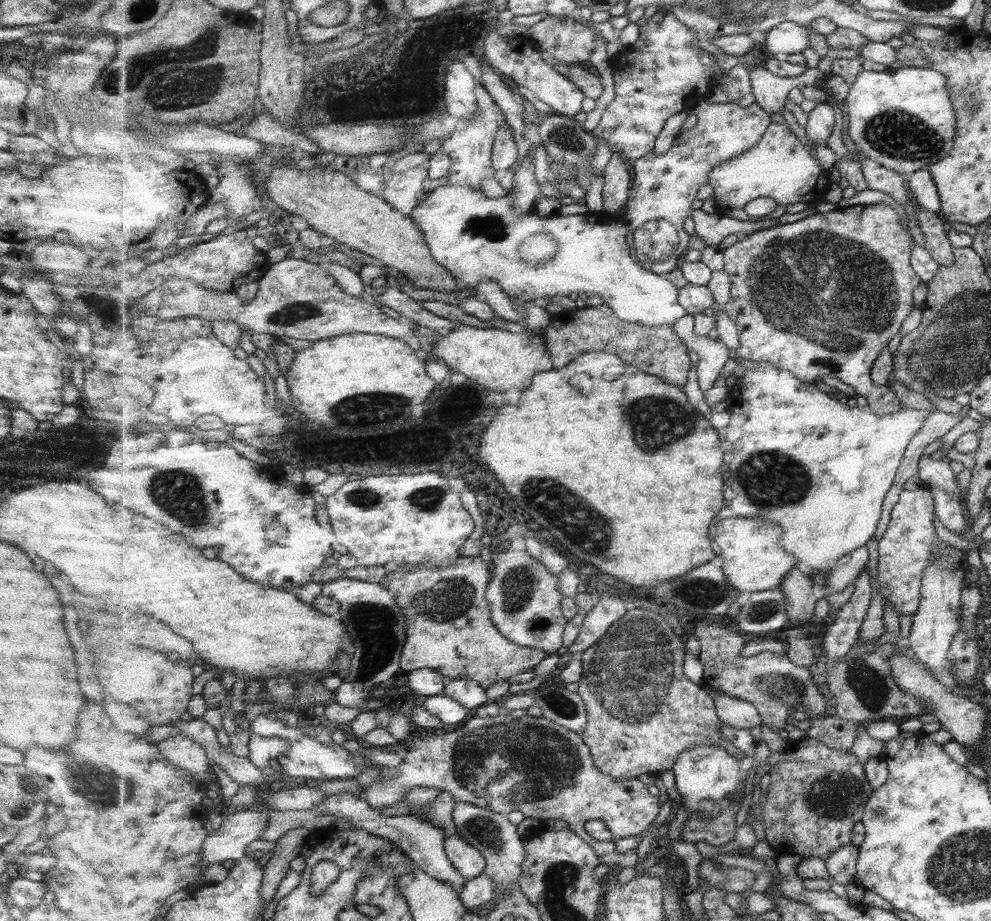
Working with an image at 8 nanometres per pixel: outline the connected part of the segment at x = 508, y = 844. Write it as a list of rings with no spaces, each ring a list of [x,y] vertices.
[[[465,801],[457,802],[457,806],[453,808],[453,819],[457,825],[457,833],[461,833],[461,837],[479,849],[487,859],[485,873],[493,878],[494,884],[498,886],[497,890],[507,894],[510,884],[516,882],[519,885],[518,879],[523,871],[527,850],[525,837],[519,833],[518,824],[513,823],[508,815]]]

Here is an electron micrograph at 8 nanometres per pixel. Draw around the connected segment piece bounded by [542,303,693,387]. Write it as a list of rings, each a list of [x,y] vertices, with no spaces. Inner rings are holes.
[[[611,305],[560,311],[552,315],[551,325],[542,332],[551,352],[555,369],[562,369],[579,355],[589,351],[607,352],[622,357],[627,364],[641,368],[647,374],[659,376],[663,382],[685,386],[691,370],[689,346],[677,335],[673,325],[647,326],[621,319]]]

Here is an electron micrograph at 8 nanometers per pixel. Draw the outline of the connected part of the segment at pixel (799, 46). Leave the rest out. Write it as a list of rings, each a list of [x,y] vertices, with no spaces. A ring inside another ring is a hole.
[[[786,21],[766,33],[764,45],[769,53],[780,57],[802,53],[811,44],[811,36],[806,26]]]

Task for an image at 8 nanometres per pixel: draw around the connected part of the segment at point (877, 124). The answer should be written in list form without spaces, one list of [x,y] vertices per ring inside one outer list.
[[[900,67],[897,70],[873,72],[864,70],[859,74],[846,100],[848,108],[848,135],[854,144],[869,158],[906,176],[918,170],[929,169],[949,156],[955,146],[959,120],[951,96],[947,92],[947,76],[934,69]]]

